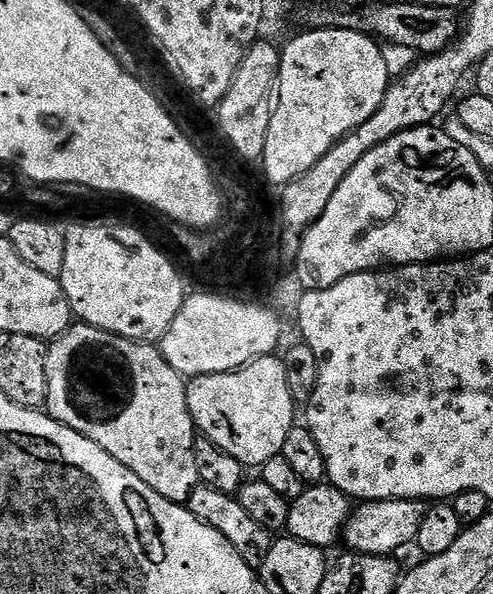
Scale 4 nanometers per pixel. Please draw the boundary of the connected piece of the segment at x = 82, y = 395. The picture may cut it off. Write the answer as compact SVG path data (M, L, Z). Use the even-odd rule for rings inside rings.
M87 327L69 328L67 333L62 334L61 337L57 337L55 341L47 346L44 355L46 399L44 400L43 408L46 410L48 416L56 421L57 424L64 425L65 428L74 430L74 432L84 437L87 441L92 441L105 456L115 461L116 464L120 466L121 470L127 471L133 478L136 476L137 479L145 485L143 488L147 490L149 494L151 494L150 492L157 493L162 500L169 501L169 503L172 504L169 506L180 507L187 503L193 489L197 488L198 485L194 449L192 453L192 444L198 441L198 430L196 426L192 424L192 417L188 413L188 395L185 382L181 379L180 375L173 372L159 356L151 357L144 349L147 348L140 343L117 343L115 340L109 339L105 334L101 333L99 329L90 329Z

